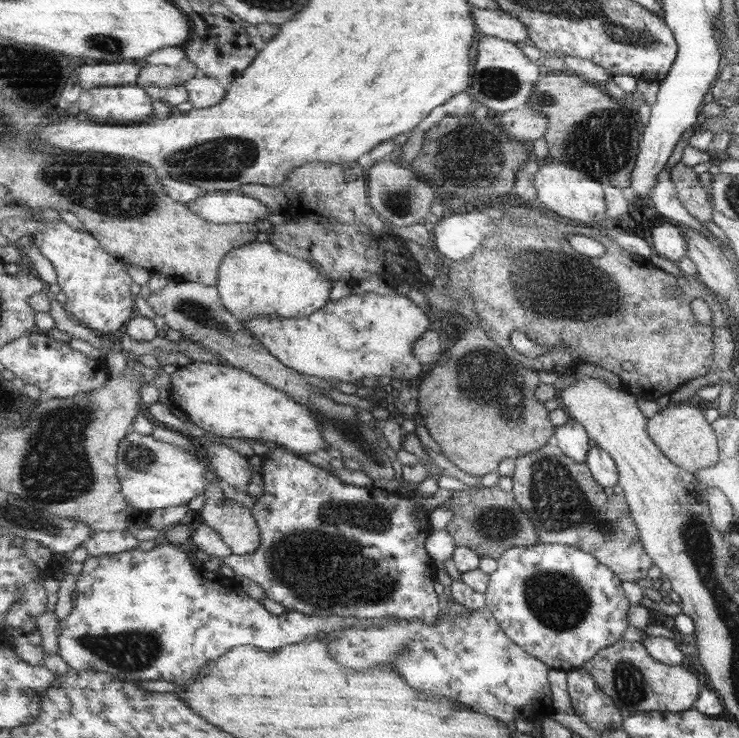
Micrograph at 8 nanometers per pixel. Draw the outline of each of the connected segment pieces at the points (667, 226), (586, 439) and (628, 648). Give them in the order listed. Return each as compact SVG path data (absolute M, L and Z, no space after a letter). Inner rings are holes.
M668 220L667 223L653 227L650 235L652 247L661 257L677 263L688 256L688 242L679 223Z
M570 418L566 423L556 427L554 441L577 462L586 462L591 437L581 422Z
M641 640L617 641L615 645L600 650L597 656L584 666L584 669L594 676L601 690L616 702L625 716L627 712L629 715L651 711L680 713L695 709L703 689L703 679L697 674L693 674L682 665L669 666L659 662L649 654Z

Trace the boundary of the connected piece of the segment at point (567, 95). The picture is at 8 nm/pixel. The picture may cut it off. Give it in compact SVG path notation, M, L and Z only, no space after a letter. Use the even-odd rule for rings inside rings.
M565 70L551 72L543 78L527 106L539 107L546 114L548 129L542 144L549 144L549 152L557 162L585 172L591 178L624 193L630 188L645 126L628 102L611 98L608 91L603 92L581 76Z

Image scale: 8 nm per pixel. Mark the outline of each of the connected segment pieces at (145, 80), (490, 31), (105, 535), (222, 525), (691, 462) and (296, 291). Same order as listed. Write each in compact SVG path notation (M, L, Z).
M183 49L181 52L181 60L177 65L146 65L141 70L137 85L145 87L152 84L161 88L169 88L186 84L189 81L189 61Z
M473 7L472 17L476 23L476 30L482 35L502 38L520 45L529 43L528 26L500 8L491 10Z
M96 532L84 542L88 557L103 556L106 554L119 554L136 550L141 540L130 532Z
M210 466L210 484L208 484L208 490L206 490L206 502L202 509L197 512L205 523L211 528L217 530L222 534L225 539L225 544L233 550L233 555L246 555L257 553L258 548L261 547L261 529L252 513L252 509L244 508L225 498L223 494L223 488L221 487L221 477L219 477L215 470Z
M692 402L669 404L664 410L649 419L648 433L653 442L681 468L695 474L703 468L711 468L720 461L720 436L712 423L705 420L705 412L701 406Z
M256 240L224 258L216 288L225 308L245 323L256 316L307 318L330 302L331 283L327 274L317 272L304 258L295 258L268 240Z

